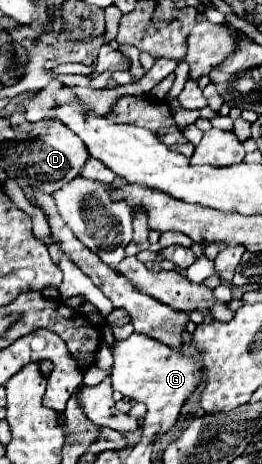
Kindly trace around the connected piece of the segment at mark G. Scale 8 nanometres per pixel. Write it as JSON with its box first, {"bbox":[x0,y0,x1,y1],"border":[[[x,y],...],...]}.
{"bbox":[112,334,204,444],"border":[[[132,334],[128,340],[118,340],[112,348],[112,386],[126,398],[146,404],[148,412],[142,420],[142,444],[154,444],[162,434],[166,434],[178,420],[182,406],[204,382],[200,362],[172,350],[170,346],[152,340],[142,334]]]}

